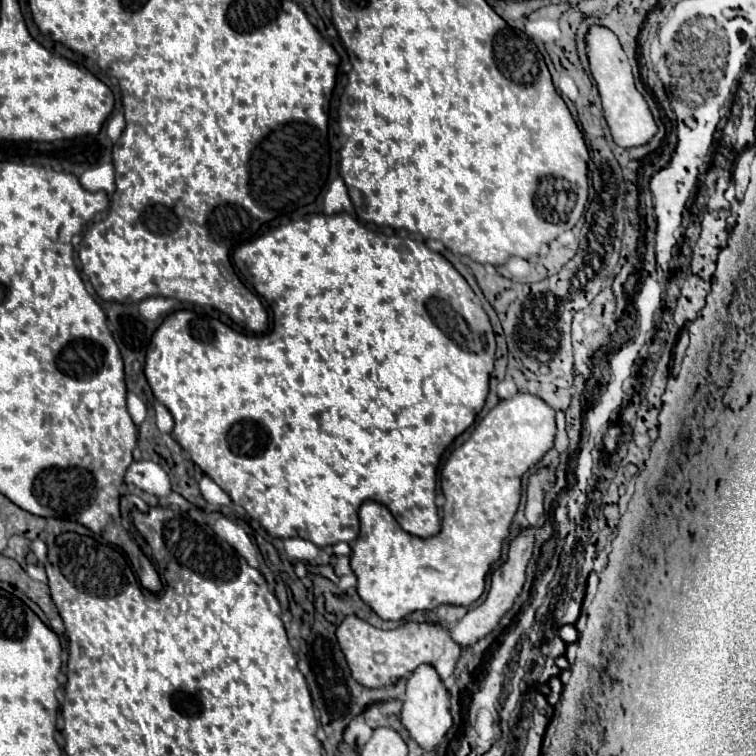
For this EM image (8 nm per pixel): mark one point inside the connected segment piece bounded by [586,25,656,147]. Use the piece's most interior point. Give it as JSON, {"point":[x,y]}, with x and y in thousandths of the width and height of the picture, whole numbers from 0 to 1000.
{"point":[835,163]}

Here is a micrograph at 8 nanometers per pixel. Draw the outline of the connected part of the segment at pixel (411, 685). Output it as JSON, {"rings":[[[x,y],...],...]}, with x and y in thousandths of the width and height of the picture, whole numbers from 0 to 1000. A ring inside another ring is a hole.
{"rings":[[[561,877],[556,880],[548,890],[540,896],[537,906],[537,925],[532,933],[532,956],[542,967],[542,972],[561,988],[571,991],[577,988],[590,967],[598,962],[598,946],[595,946],[595,914],[587,906],[587,898],[579,893],[579,888],[569,880]]]}

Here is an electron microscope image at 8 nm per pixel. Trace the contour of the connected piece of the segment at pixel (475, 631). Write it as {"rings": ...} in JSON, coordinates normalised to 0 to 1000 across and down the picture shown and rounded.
{"rings":[[[693,694],[688,700],[688,705],[675,716],[675,726],[672,726],[672,739],[651,758],[651,769],[648,769],[648,782],[643,787],[643,795],[638,800],[632,800],[630,806],[622,806],[611,821],[595,832],[598,837],[598,845],[603,851],[608,851],[611,856],[619,856],[624,851],[630,851],[632,845],[638,845],[640,840],[646,840],[656,827],[659,821],[664,819],[664,813],[680,800],[683,790],[688,787],[690,782],[690,774],[693,774],[693,766],[696,766],[696,747],[698,747],[698,739],[704,734],[704,726],[706,726],[706,697],[701,694]]]}

